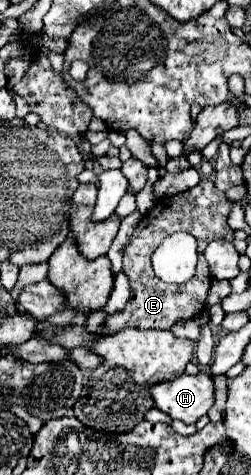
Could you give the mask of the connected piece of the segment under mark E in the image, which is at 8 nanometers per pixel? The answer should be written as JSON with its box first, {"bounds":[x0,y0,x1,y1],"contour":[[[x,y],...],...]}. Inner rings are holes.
{"bounds":[104,180,234,332],"contour":[[[202,180],[198,186],[178,194],[178,196],[168,196],[160,198],[156,206],[142,216],[138,222],[132,238],[128,240],[124,248],[124,258],[122,258],[122,270],[128,276],[130,282],[130,298],[126,306],[114,314],[110,314],[104,322],[104,328],[108,332],[120,332],[124,328],[136,328],[136,330],[170,330],[178,320],[190,320],[198,316],[204,306],[206,306],[206,294],[210,290],[210,272],[208,272],[208,262],[204,260],[204,248],[208,242],[214,238],[226,238],[234,240],[234,232],[226,224],[230,212],[230,202],[226,200],[224,192],[220,192],[212,180]],[[174,230],[190,230],[194,238],[198,238],[198,266],[194,278],[190,278],[182,286],[166,286],[164,282],[158,282],[158,277],[154,274],[151,257],[154,246],[162,242],[162,234],[174,234]]]}

